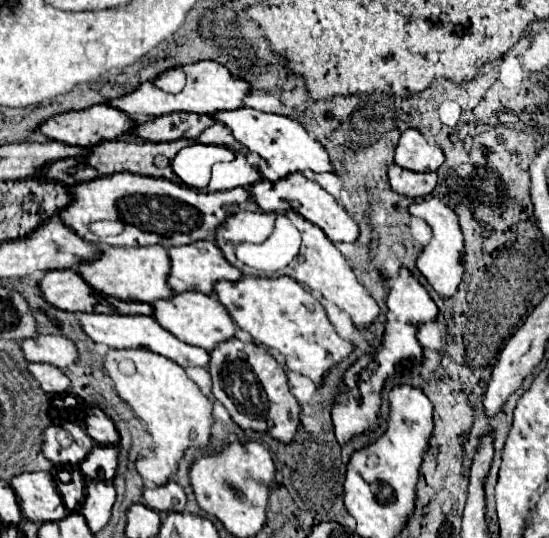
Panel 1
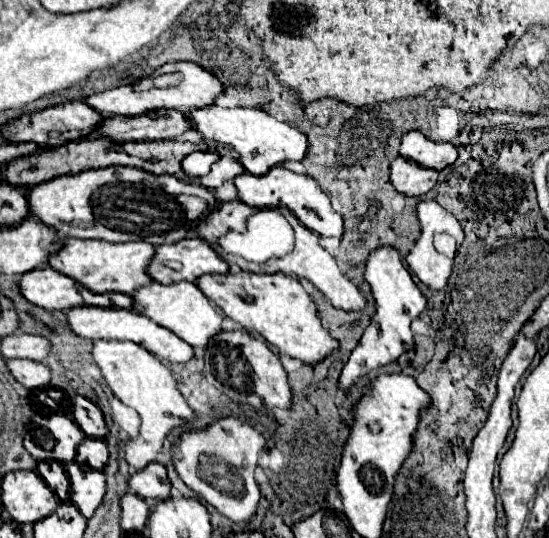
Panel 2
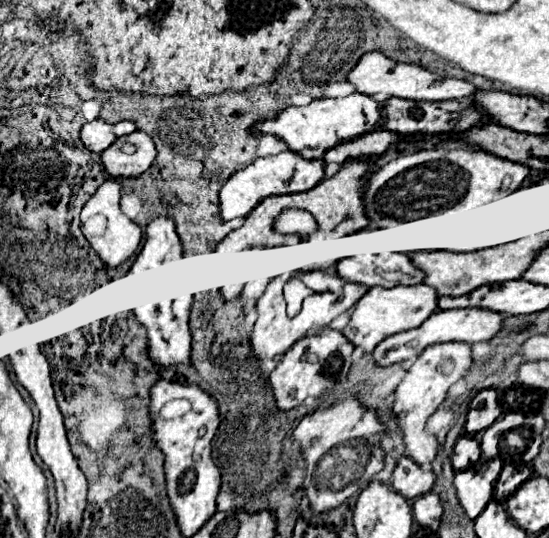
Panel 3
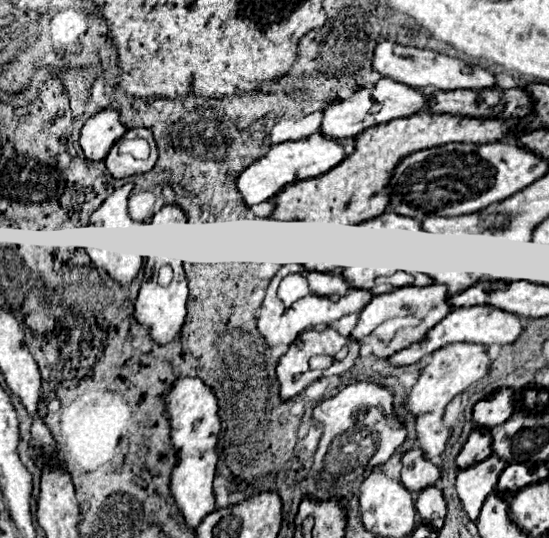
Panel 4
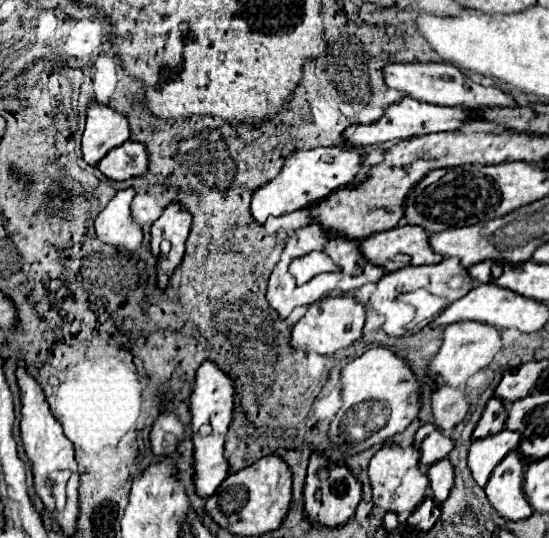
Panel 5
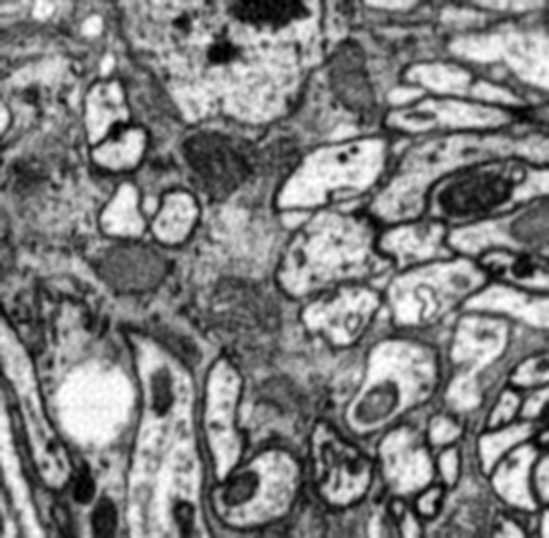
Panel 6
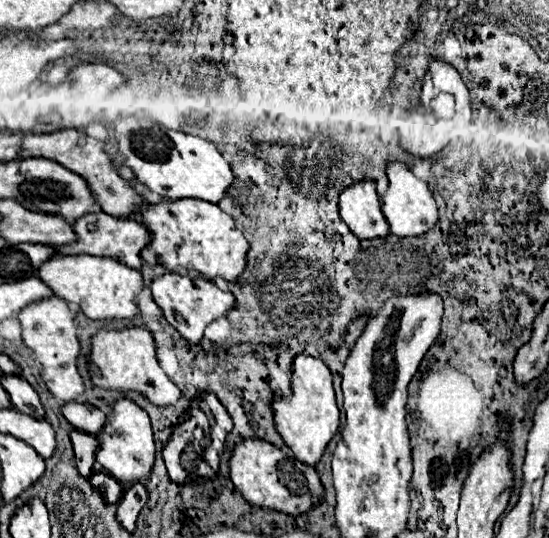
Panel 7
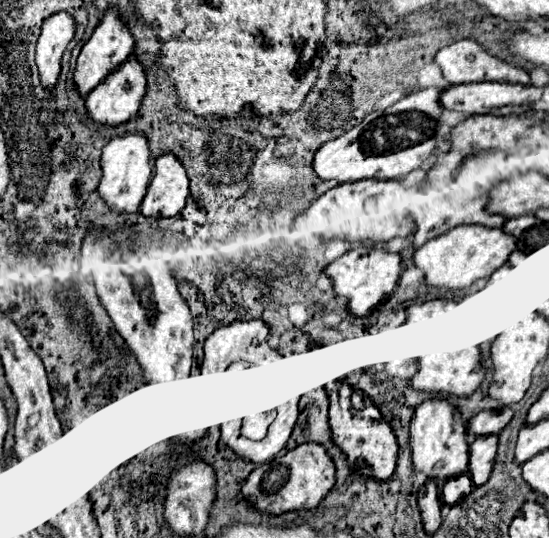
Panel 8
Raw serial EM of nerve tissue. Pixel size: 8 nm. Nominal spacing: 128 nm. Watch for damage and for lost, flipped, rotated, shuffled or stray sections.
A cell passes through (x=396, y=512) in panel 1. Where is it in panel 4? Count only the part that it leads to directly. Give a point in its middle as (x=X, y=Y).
(x=194, y=412)

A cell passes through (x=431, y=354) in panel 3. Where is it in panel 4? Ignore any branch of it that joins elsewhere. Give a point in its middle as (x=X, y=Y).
(x=453, y=369)

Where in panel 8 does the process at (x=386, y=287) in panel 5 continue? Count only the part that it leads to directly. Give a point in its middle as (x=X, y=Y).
(x=457, y=260)

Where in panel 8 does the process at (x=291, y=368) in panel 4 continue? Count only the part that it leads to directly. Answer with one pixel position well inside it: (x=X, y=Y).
(x=367, y=276)

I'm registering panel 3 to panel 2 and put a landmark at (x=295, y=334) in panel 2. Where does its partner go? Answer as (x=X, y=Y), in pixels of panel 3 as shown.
(x=258, y=350)

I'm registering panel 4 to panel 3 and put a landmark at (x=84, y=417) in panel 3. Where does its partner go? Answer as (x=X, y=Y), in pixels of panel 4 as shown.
(x=76, y=423)

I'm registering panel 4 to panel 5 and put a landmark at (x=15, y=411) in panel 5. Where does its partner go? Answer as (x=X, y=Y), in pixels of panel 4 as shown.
(x=12, y=431)

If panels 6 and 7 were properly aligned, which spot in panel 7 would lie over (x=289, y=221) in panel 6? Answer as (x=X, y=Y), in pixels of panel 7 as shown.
(x=253, y=221)

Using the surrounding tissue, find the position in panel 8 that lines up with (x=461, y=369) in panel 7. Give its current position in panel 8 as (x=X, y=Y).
(x=76, y=339)

